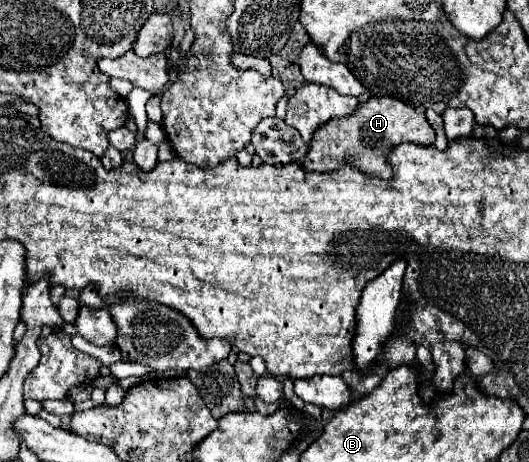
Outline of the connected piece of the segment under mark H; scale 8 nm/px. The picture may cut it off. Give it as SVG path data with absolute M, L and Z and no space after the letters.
M372 97L366 103L358 105L358 109L352 115L332 119L320 125L312 137L310 151L302 165L310 171L332 171L340 167L344 161L354 161L354 165L358 165L364 173L388 179L392 177L388 153L392 147L400 143L432 145L434 129L430 127L430 123L422 113L418 113L404 101L394 97Z

